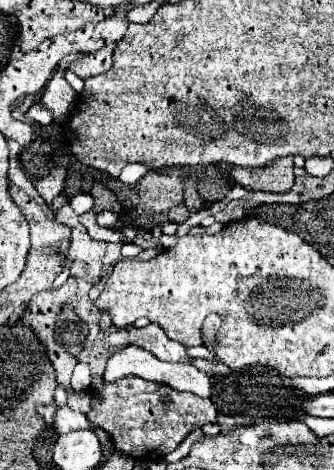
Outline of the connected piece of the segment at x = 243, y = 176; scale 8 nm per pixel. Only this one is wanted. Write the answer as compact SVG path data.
M294 157L276 159L276 163L260 169L244 169L234 167L232 177L236 183L244 185L252 191L268 191L268 193L288 193L294 185Z

